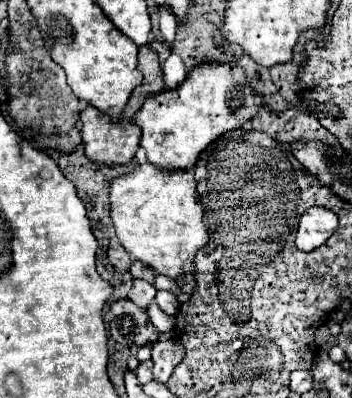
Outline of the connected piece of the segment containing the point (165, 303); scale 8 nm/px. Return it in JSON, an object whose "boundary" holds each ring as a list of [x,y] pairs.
{"boundary":[[[157,291],[155,301],[157,301],[157,305],[161,307],[161,311],[165,311],[167,315],[177,315],[177,311],[179,311],[179,301],[177,301],[175,293],[171,293],[171,291]]]}

